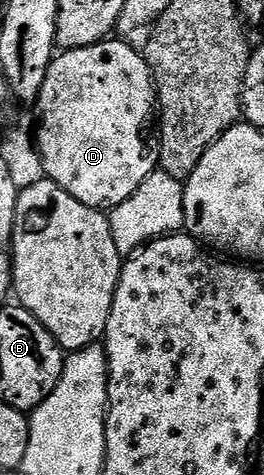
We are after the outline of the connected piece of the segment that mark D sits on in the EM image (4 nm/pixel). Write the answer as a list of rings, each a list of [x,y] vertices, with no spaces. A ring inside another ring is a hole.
[[[106,38],[98,44],[70,48],[54,55],[43,82],[43,90],[35,101],[35,145],[41,156],[44,175],[67,190],[71,198],[83,202],[83,206],[98,210],[112,210],[127,202],[127,198],[131,198],[131,194],[143,186],[143,178],[159,168],[159,156],[154,145],[152,148],[145,141],[145,123],[149,115],[155,112],[153,71],[138,49],[136,52],[131,45],[113,39]]]

